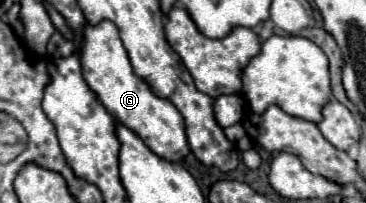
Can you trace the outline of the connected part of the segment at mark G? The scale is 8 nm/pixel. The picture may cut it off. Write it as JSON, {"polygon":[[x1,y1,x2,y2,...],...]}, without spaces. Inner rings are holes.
{"polygon":[[102,21,100,25,94,25,94,27,92,25,84,27,80,63,82,63,82,75,88,87,98,95,98,99,104,103,108,113,120,125,134,131,148,145,148,149,154,151,158,157,166,161,174,161,174,163,184,161,184,157,190,153,184,117,168,99,156,97,150,91,150,87,140,77,134,75,128,53,112,21]]}

